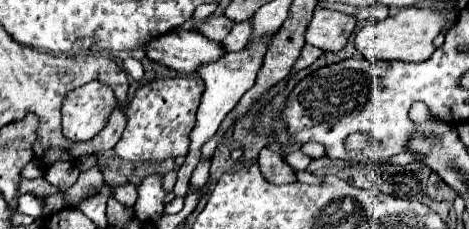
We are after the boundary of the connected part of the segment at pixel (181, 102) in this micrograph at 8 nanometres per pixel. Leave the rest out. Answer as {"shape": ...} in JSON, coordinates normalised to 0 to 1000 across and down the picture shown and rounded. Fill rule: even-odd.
{"shape":[[[369,336],[330,345],[305,371],[284,441],[267,467],[271,555],[262,598],[245,633],[245,668],[275,703],[343,703],[356,686],[399,677],[403,581],[416,546],[416,485],[433,406],[433,354],[424,336]]]}

